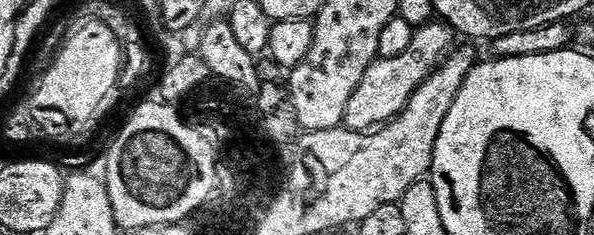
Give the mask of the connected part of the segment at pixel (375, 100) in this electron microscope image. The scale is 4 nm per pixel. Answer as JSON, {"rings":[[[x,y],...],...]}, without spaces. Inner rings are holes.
{"rings":[[[433,21],[425,27],[413,30],[412,40],[406,53],[398,53],[398,57],[389,59],[376,58],[366,69],[366,77],[362,77],[362,85],[354,89],[354,97],[346,104],[346,117],[343,126],[349,127],[351,131],[370,131],[389,123],[394,117],[406,109],[410,97],[432,76],[432,72],[452,54],[454,32],[447,22]]]}

